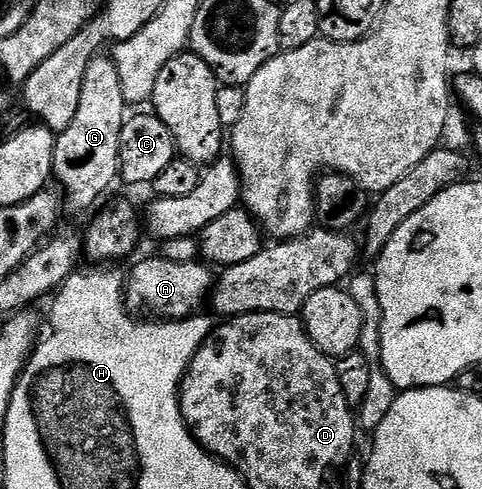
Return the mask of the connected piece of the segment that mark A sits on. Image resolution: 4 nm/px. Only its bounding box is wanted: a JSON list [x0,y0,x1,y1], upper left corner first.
[126,256,214,320]

